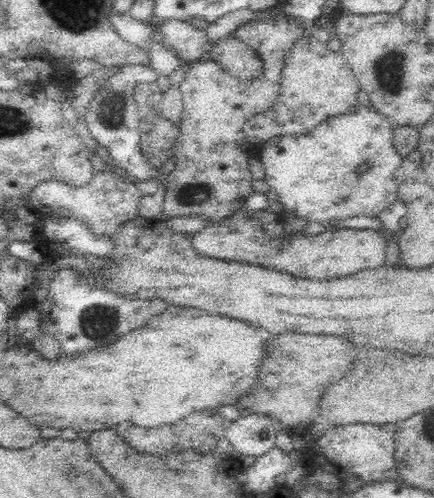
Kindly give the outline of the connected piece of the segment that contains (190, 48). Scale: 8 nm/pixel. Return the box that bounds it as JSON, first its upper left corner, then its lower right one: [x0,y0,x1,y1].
[158,19,212,65]

